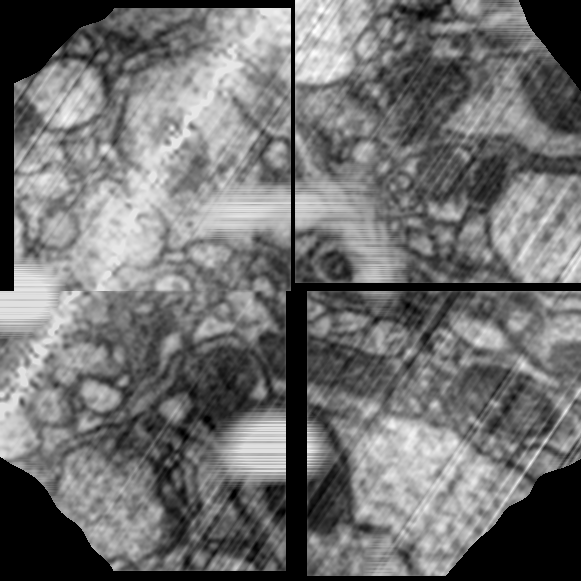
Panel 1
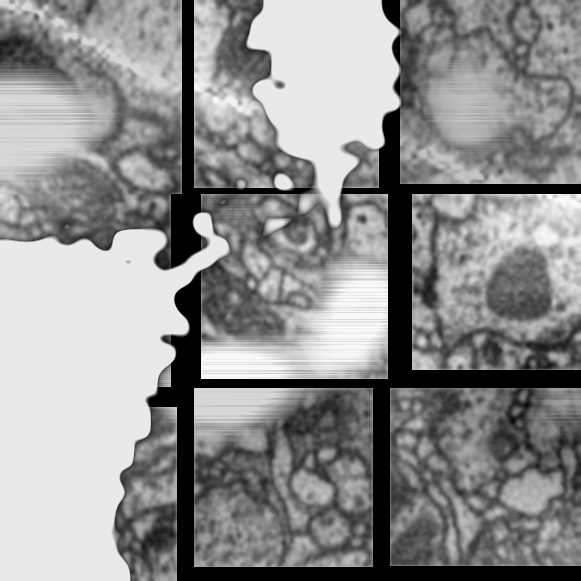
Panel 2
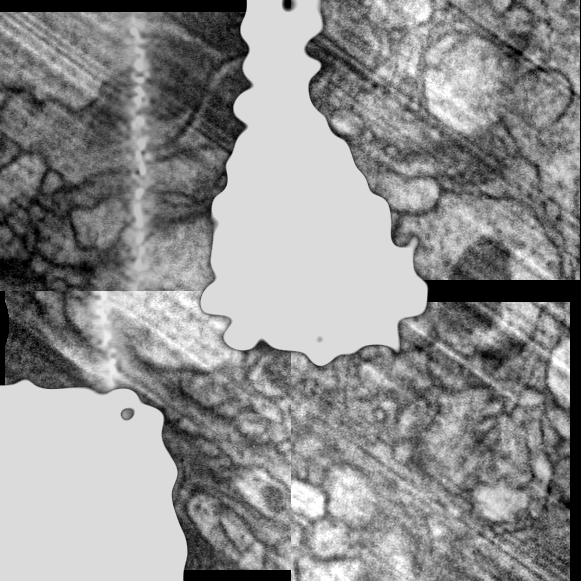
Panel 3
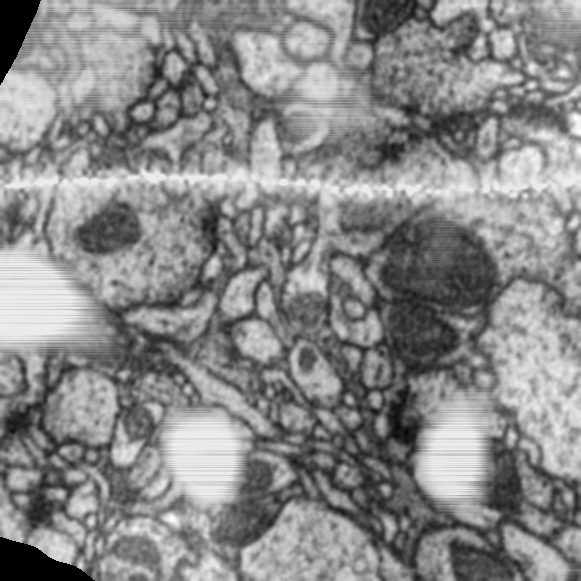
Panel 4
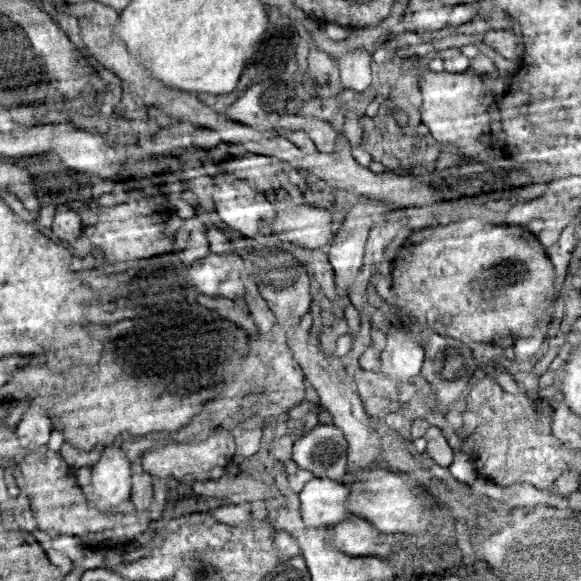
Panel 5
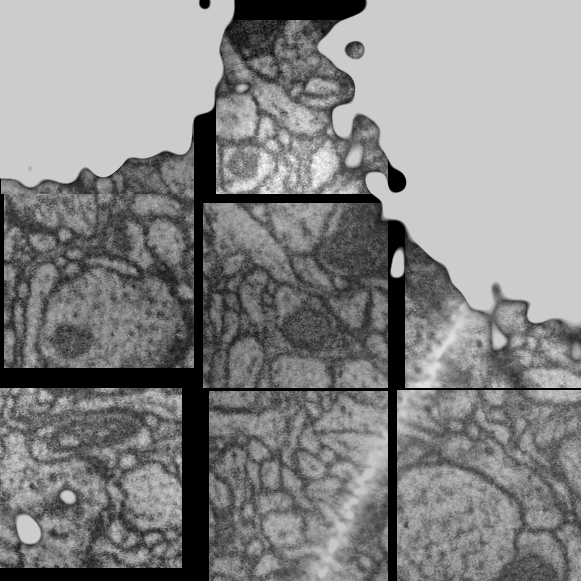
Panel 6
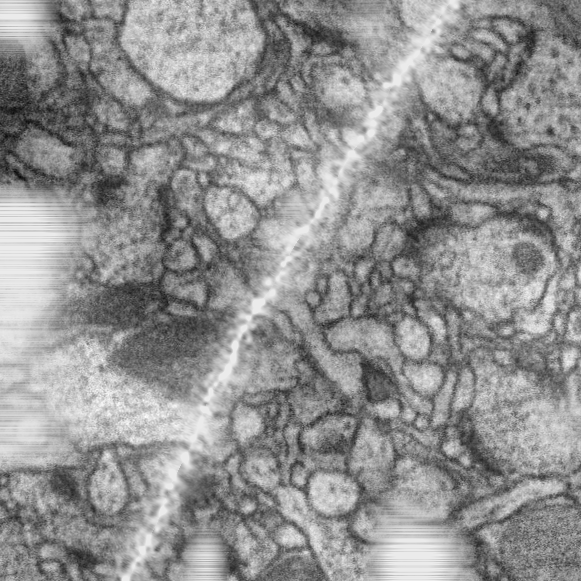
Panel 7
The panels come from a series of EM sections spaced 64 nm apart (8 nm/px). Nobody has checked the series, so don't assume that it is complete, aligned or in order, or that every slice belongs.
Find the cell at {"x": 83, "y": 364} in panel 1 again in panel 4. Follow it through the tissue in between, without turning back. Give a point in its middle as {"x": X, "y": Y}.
{"x": 268, "y": 71}

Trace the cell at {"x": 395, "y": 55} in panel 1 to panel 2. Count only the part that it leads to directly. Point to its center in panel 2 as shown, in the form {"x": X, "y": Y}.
{"x": 418, "y": 18}

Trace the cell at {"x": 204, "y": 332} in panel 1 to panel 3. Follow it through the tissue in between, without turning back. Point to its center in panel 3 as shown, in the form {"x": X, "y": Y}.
{"x": 295, "y": 362}

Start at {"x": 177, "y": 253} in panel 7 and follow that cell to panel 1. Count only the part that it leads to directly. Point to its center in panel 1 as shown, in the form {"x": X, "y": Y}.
{"x": 384, "y": 337}

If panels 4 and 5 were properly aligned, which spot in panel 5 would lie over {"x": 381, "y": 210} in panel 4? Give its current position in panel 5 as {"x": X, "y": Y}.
{"x": 240, "y": 389}

